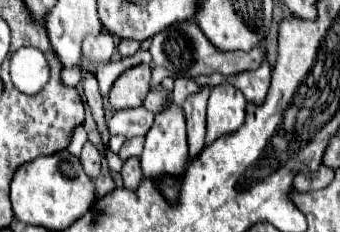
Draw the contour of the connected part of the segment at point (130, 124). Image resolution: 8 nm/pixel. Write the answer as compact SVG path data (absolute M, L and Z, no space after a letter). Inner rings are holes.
M143 106L137 108L127 108L127 110L117 110L109 122L109 134L117 136L123 134L125 138L135 138L135 136L145 136L153 124L153 114L147 112Z

